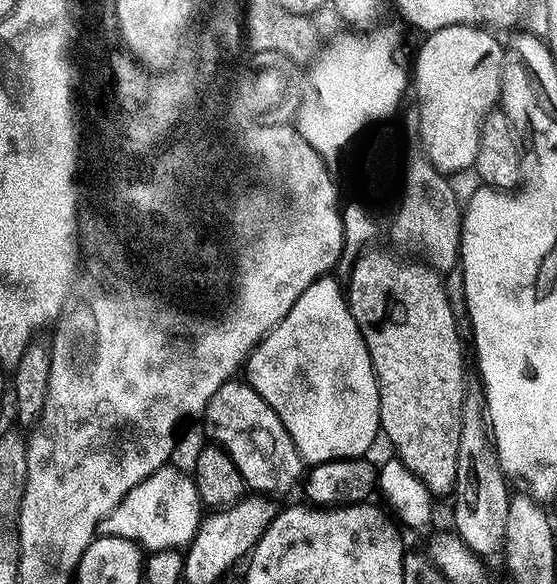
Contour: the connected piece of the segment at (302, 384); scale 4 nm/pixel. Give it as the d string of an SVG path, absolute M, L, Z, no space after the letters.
M334 275L320 276L323 277L312 279L296 297L281 320L256 346L245 367L245 379L288 433L298 457L309 466L338 455L370 451L376 436L378 439L381 422L370 351L359 331L352 307Z

